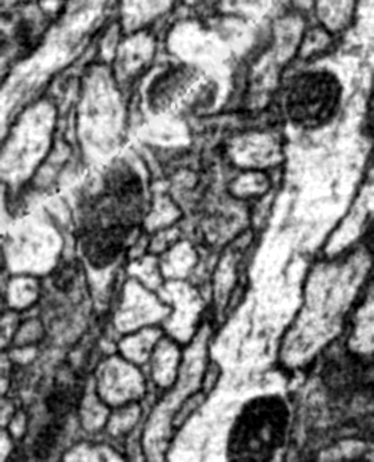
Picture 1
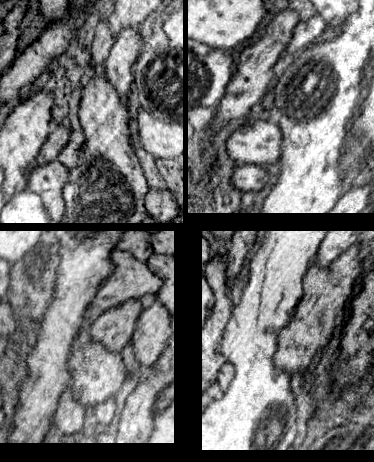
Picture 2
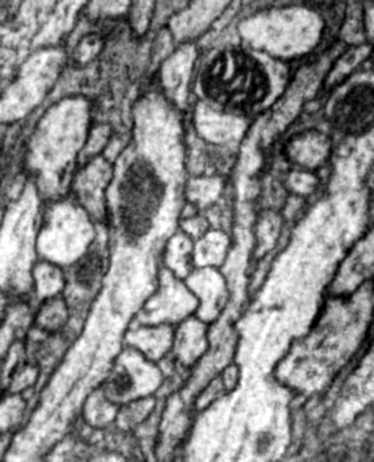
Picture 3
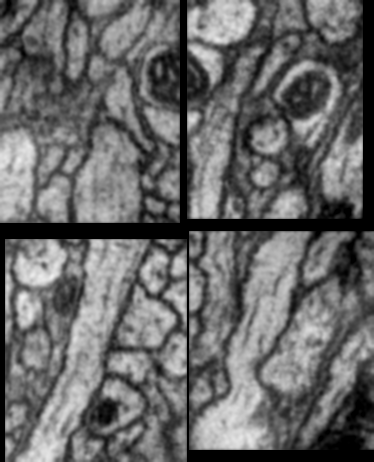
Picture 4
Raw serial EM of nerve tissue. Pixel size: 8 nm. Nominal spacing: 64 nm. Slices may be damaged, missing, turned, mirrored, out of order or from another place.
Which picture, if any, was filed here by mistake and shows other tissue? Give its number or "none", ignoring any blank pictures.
none

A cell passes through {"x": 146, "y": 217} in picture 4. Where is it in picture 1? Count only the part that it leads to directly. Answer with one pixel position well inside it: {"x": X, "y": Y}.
{"x": 164, "y": 240}

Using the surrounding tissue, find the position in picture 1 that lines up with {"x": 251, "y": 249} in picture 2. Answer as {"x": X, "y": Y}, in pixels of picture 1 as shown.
{"x": 248, "y": 249}

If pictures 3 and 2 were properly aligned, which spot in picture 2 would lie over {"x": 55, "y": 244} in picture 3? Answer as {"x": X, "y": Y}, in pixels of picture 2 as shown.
{"x": 4, "y": 244}

